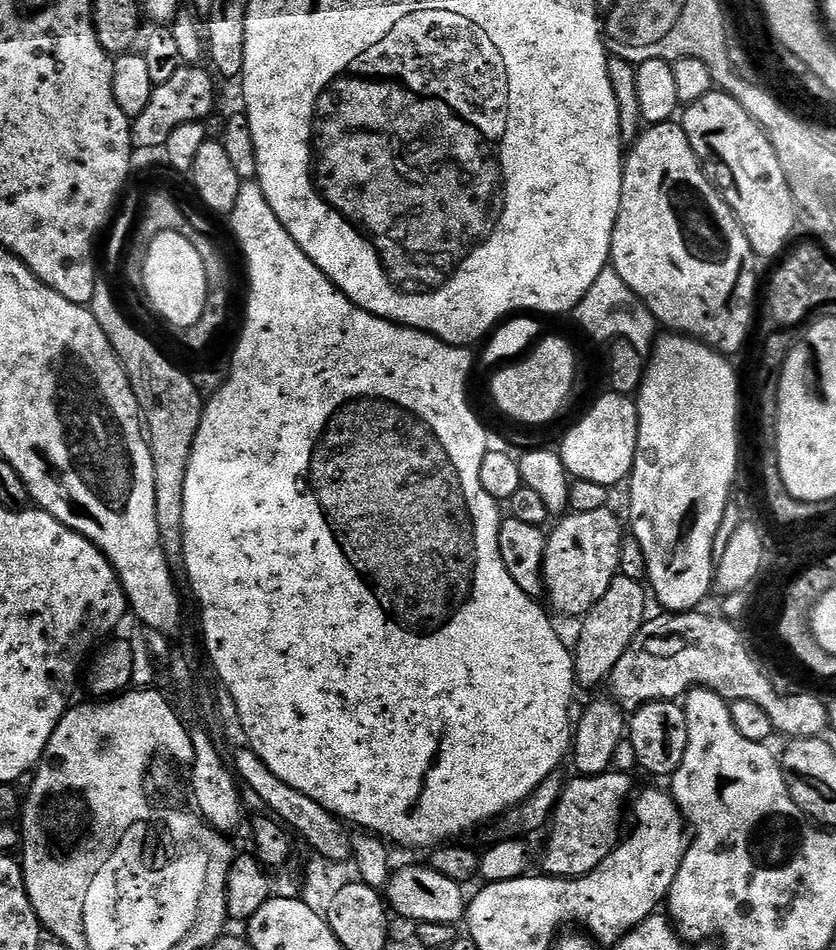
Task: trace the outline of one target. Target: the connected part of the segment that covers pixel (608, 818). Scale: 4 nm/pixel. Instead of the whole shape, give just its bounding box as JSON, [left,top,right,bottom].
[543,770,633,878]

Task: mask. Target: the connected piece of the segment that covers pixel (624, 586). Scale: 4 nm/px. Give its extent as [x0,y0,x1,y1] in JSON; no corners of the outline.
[574,574,650,689]

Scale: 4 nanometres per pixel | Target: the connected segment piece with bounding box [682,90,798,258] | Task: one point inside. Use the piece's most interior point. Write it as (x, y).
(736, 153)

